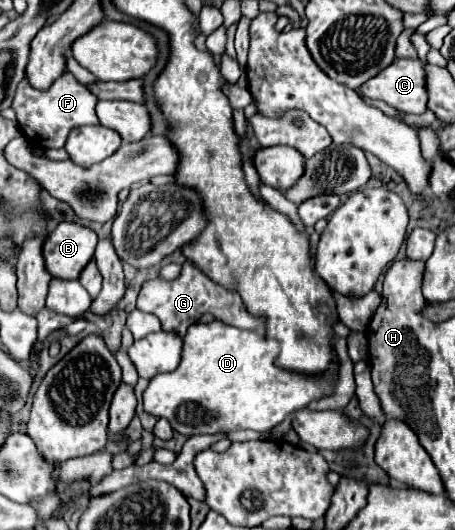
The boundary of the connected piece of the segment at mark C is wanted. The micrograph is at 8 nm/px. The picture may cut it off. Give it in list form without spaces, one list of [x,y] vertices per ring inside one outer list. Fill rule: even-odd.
[[[397,58],[391,66],[361,86],[361,94],[371,100],[383,100],[389,106],[407,112],[423,114],[425,106],[425,64],[417,60]]]

